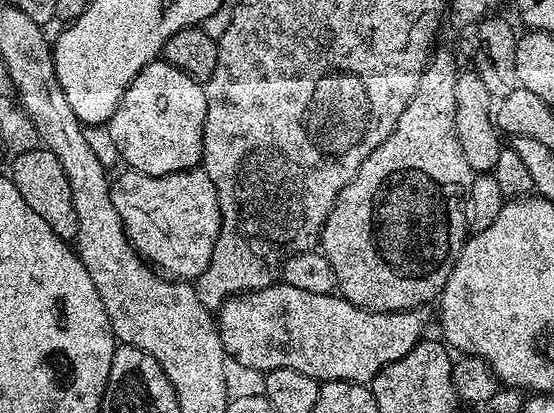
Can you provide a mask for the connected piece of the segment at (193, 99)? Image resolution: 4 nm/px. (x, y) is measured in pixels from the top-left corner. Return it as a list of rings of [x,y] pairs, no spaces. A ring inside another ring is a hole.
[[[160,58],[129,82],[109,121],[111,140],[128,169],[150,176],[184,172],[202,161],[206,109],[204,85]]]

